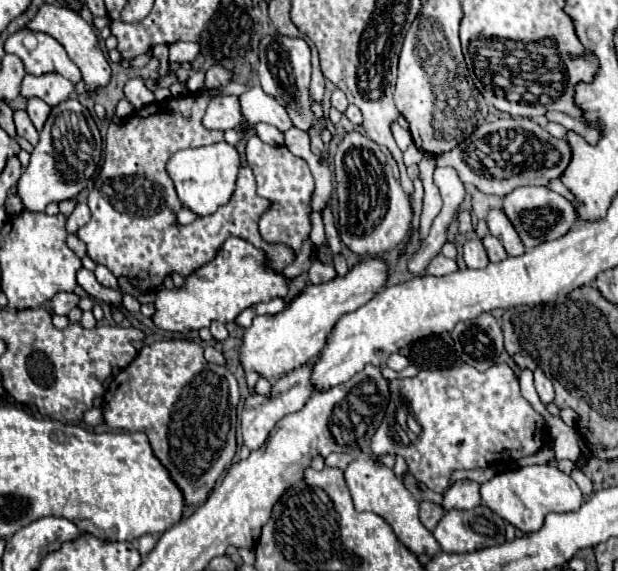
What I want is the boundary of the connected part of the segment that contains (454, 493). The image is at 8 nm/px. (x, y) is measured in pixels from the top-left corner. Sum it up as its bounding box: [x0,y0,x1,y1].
[443,481,481,509]

